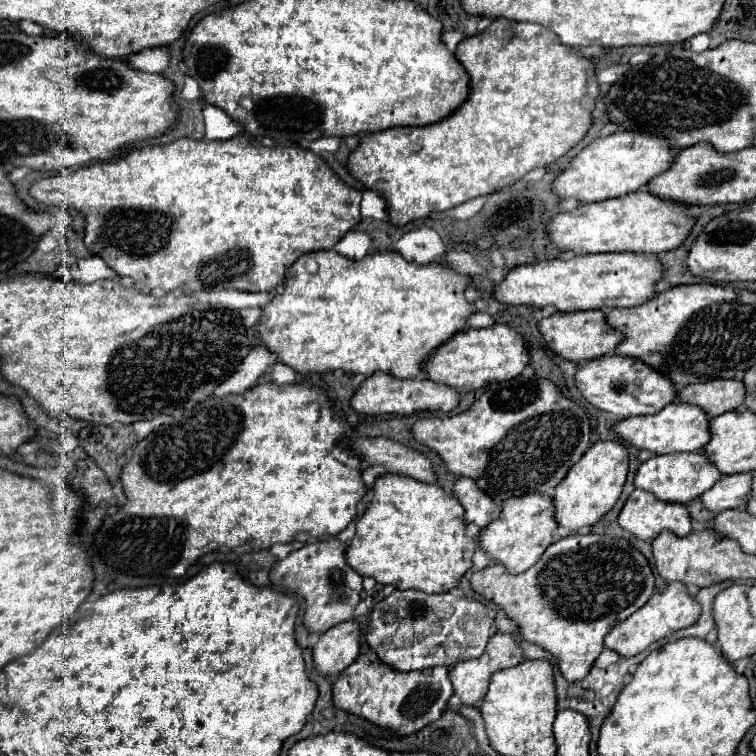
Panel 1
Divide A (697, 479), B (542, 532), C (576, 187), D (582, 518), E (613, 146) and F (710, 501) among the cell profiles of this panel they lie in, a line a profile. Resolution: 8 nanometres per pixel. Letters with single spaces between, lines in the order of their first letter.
A
B
C E
D
F

